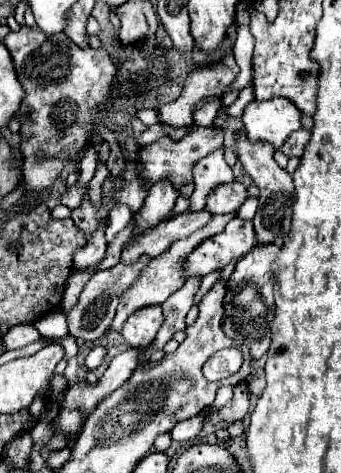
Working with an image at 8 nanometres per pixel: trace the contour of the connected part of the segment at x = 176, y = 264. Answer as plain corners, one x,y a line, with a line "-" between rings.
213,217
213,225
205,225
205,229
201,229
201,233
193,233
193,235
189,235
189,237
183,239
183,241
175,241
165,253
161,253
159,257
155,257
155,259
149,263
149,269
145,269
143,277
141,277
139,281
135,281
135,283
125,291
125,295
121,297
121,303
119,303
119,307
117,307
117,315
115,315
115,319
113,319
113,323
111,323
109,329
121,331
121,327
123,327
123,323
127,321
129,315
133,315
135,311
139,311
139,309
143,309
143,307
149,307
149,305
161,305
173,291
177,291
177,289
183,285
183,281
185,281
185,279
181,277
181,261
185,259
185,255
191,253
191,251
195,249
195,245
199,245
205,237
211,237
211,235
215,235
215,233
221,233
221,229
223,229
231,219
233,219
233,217

